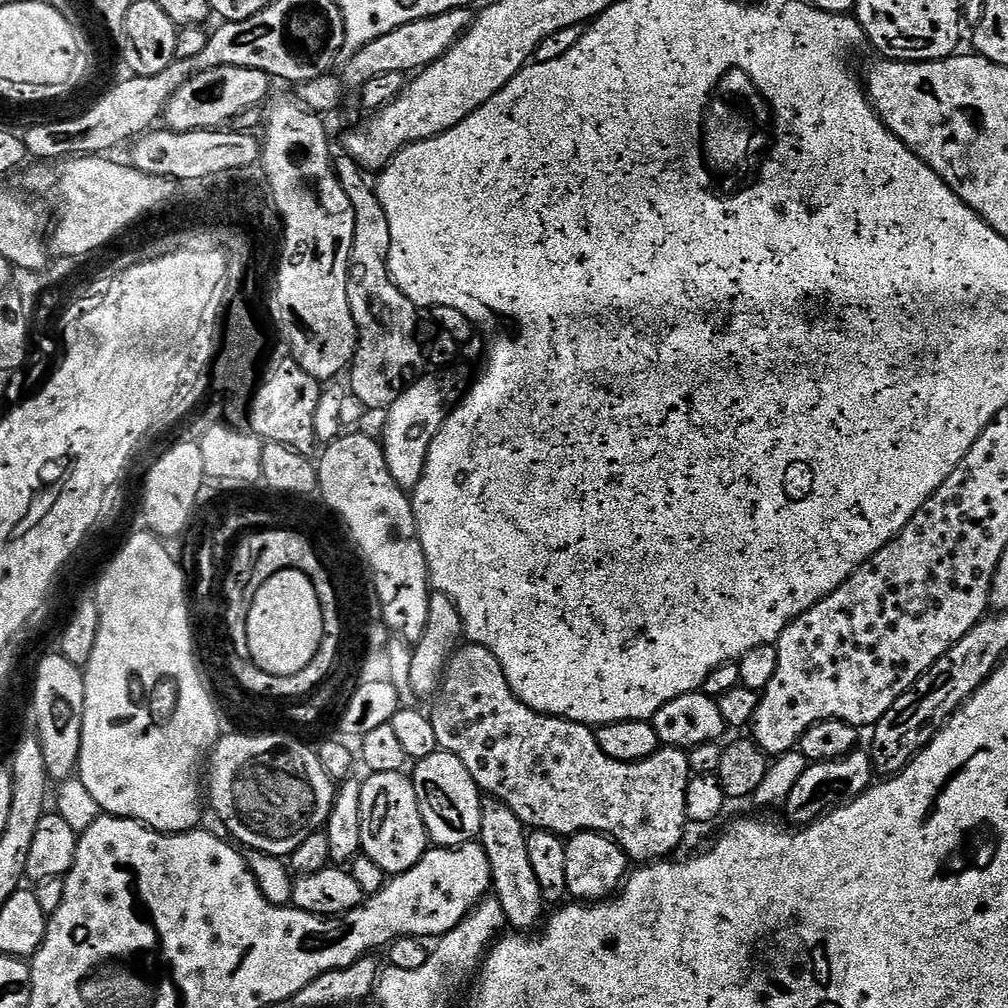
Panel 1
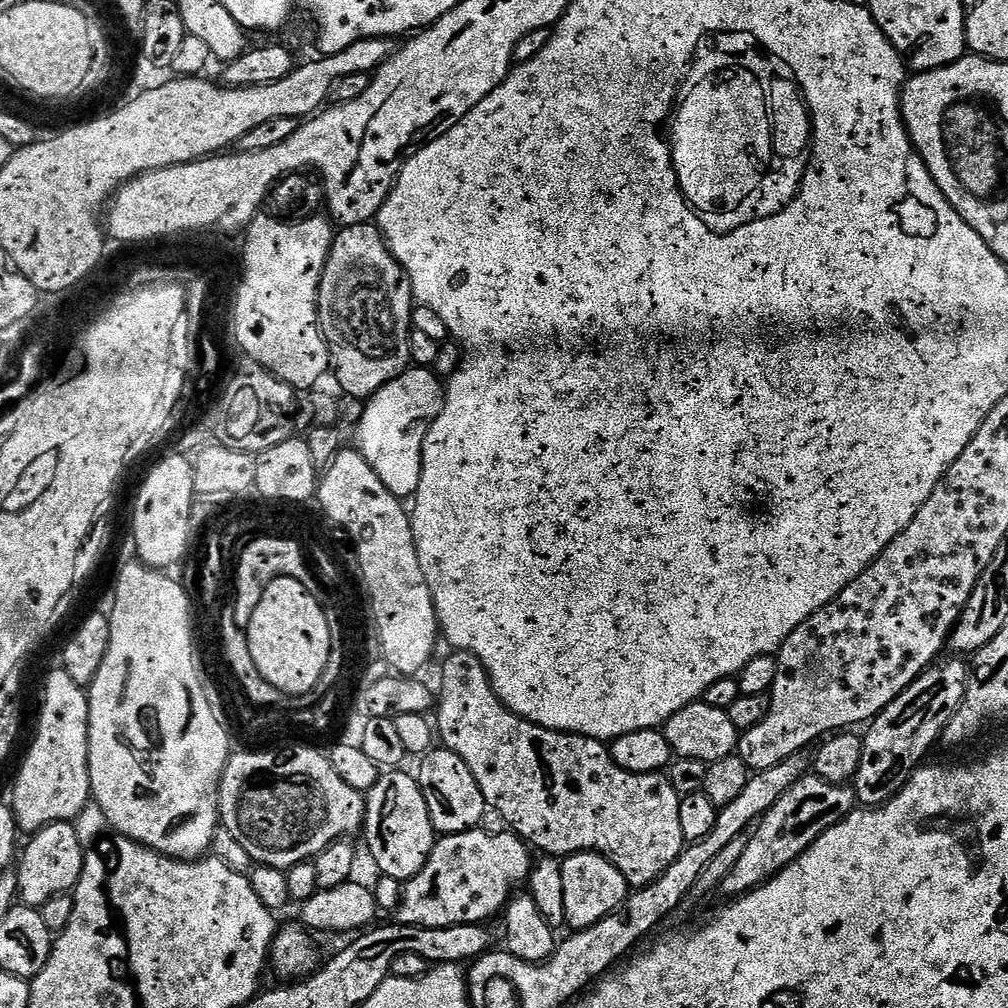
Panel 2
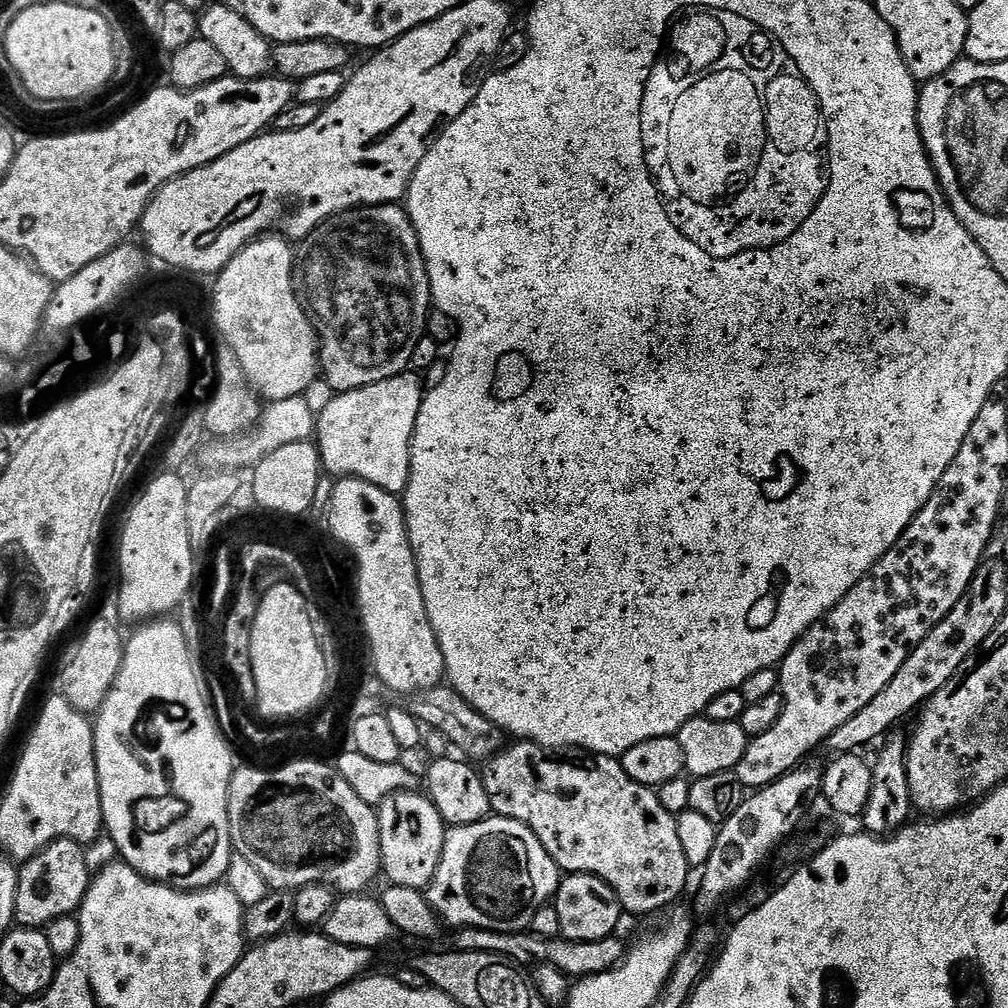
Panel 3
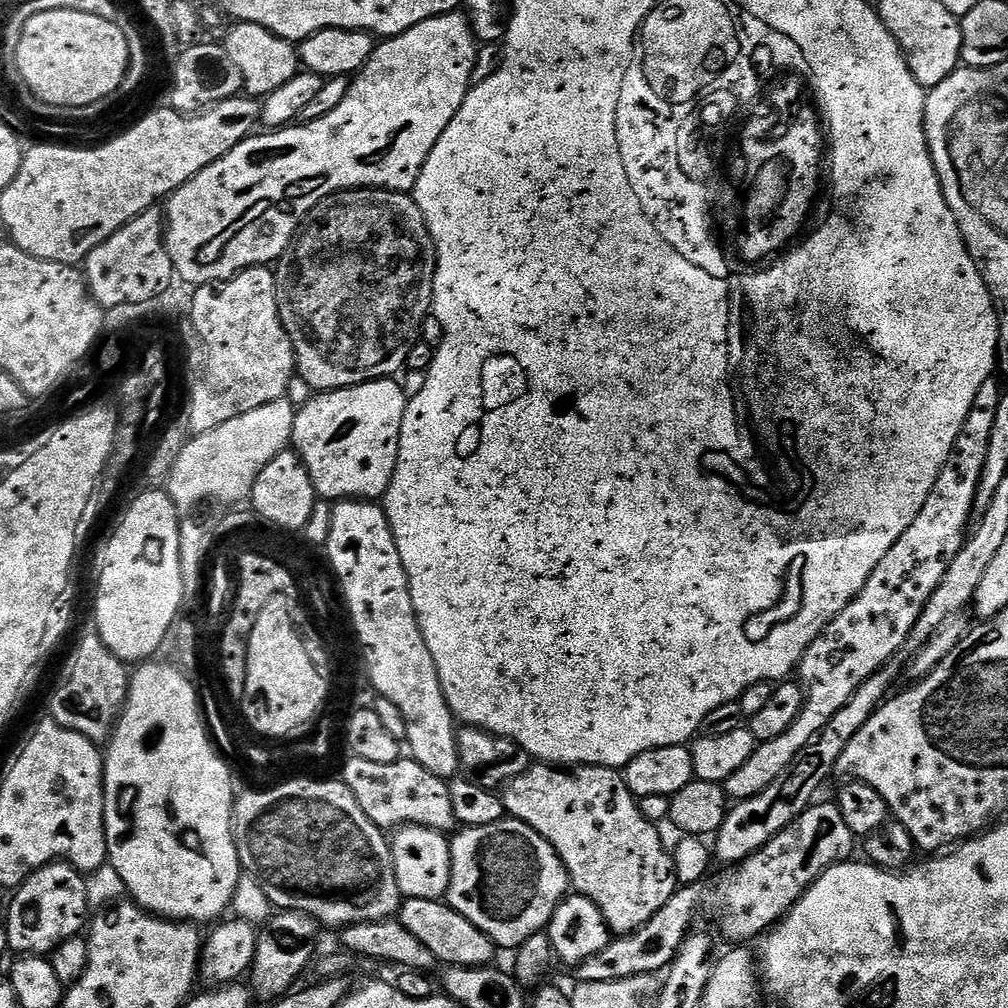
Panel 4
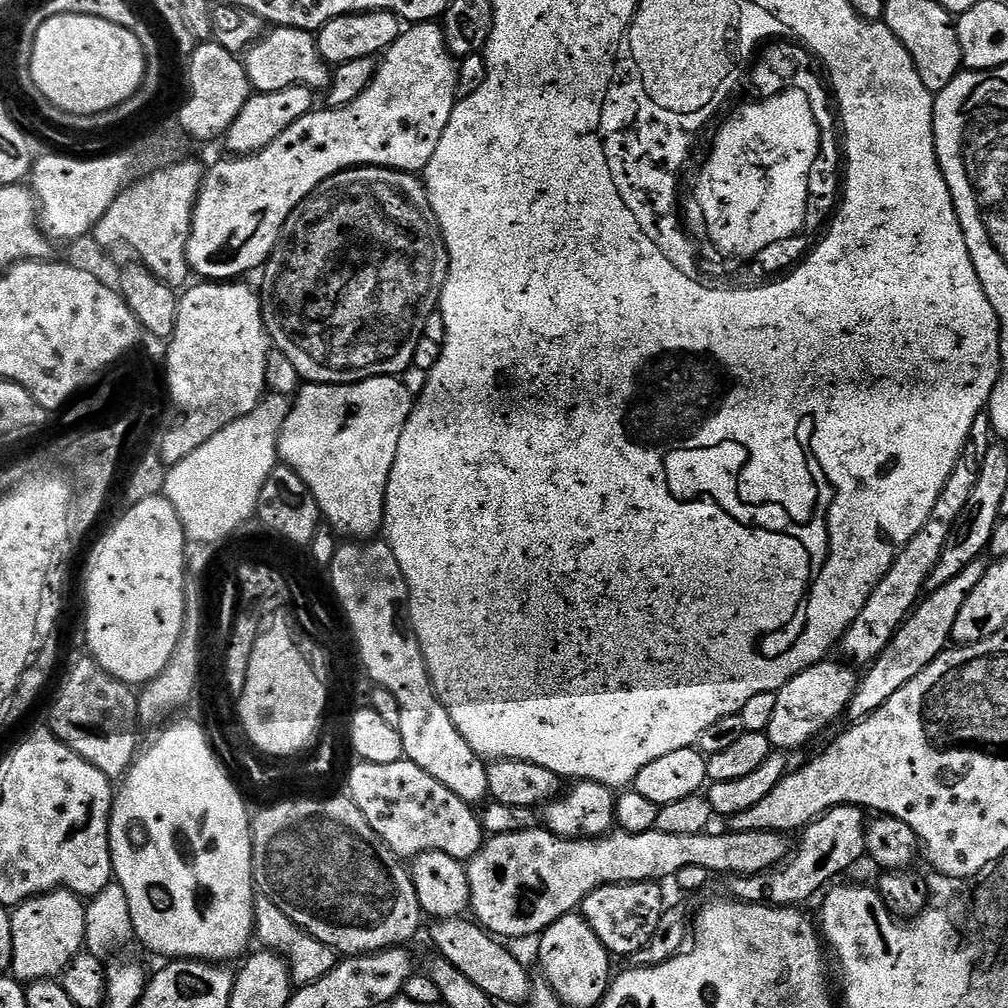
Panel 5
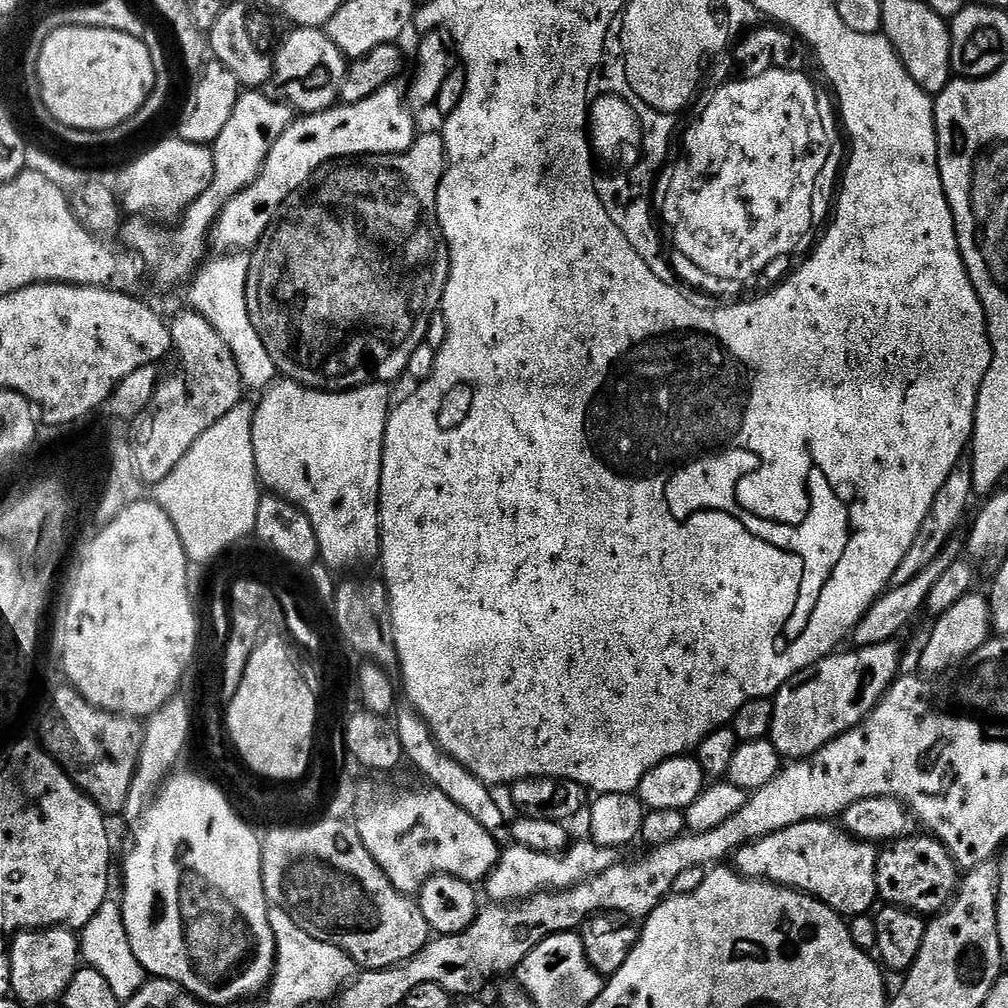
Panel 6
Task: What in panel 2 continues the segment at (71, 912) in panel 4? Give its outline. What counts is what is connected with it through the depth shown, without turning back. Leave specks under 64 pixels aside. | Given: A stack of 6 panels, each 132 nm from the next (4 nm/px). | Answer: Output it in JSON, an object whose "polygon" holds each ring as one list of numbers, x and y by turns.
{"polygon":[[63,820,31,833,28,845,23,845,18,856,18,867,15,869,18,882,18,900,21,905,40,909,50,898,58,894,69,894,82,878,84,854,86,849,78,842,78,830,75,823]]}

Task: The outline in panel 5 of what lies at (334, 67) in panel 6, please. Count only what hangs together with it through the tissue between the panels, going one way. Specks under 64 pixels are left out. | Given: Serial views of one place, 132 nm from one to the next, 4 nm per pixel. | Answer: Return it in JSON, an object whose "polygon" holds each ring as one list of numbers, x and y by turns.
{"polygon":[[273,27,265,31,264,35,248,49,243,57,244,69,248,75,248,80,252,83,256,92,273,92,274,90,286,90,290,86,306,86,313,90,327,89,332,83,333,69,327,60,322,58,322,54,316,45,316,36,313,33,301,28,278,28]]}

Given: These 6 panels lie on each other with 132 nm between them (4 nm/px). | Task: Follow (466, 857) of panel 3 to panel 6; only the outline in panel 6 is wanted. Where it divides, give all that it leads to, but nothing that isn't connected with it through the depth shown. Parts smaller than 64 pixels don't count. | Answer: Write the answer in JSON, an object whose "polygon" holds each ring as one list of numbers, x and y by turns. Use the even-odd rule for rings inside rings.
{"polygon":[[825,818,786,826,786,830,778,830,753,844,742,846,736,851,734,868,750,880,795,888,816,897,823,904,829,904,841,916,855,918,871,913,872,903,877,903,877,859,877,845,856,839,839,823],[584,838,581,844,573,843,565,852,542,854,538,850,508,846,500,853,496,869,488,876,486,887,496,902,515,902,529,900,540,892,554,892,562,888,573,888,592,876,610,870,618,862,615,848,603,848,593,844,591,839]]}

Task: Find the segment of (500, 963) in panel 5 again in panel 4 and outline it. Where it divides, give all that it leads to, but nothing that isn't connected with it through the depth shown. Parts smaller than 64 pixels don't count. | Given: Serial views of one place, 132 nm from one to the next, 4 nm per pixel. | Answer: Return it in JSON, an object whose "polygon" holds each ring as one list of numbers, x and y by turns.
{"polygon":[[407,898,401,903,398,919,418,942,423,942,444,966,485,967,489,965,497,948,492,939,478,930,468,919,463,918,444,900,427,900,426,898]]}

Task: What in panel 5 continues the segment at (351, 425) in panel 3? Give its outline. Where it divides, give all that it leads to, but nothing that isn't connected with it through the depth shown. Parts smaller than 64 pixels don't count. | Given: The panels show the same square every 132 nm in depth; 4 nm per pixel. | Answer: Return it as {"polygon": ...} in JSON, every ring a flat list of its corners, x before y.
{"polygon":[[375,376,359,380,357,384,310,384,305,383,304,389,296,396,296,401,291,401,288,409,288,416,280,427,280,446,278,456,287,467,294,469,298,478,306,482,310,494,314,494,316,505,320,508,321,517,332,531,344,538,351,538,356,542,363,542,369,538,375,537,384,527,384,495,386,486,390,478,390,470,394,466,394,458,398,454,398,438,402,438,402,430,408,421,408,415,411,414,414,407,414,396,408,393,408,388,403,384,403,379,395,376]]}

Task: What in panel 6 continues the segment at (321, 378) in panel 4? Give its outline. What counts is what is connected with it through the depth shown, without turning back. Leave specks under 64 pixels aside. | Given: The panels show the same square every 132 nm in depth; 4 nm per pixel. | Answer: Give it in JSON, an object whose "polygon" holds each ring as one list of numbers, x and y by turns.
{"polygon":[[421,131,417,135,416,143,404,152,332,160,322,165,298,191,290,194,290,198,281,206,280,215,269,228,267,236,251,253,251,279,254,281,254,304,258,309,260,337,264,339,266,350,270,350,277,369,287,379,303,384,306,388,355,390,364,384,396,380,407,373,414,350,418,350,418,346,425,343,428,328,444,303,444,291,448,281,448,244,444,241,440,229,436,203,440,179,443,178,447,167,448,151,443,135,439,131]]}

